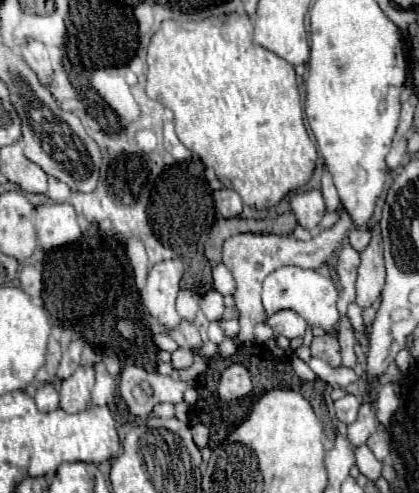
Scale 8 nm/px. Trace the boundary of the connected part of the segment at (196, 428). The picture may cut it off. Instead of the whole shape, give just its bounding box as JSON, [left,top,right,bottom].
[192,423,208,449]

